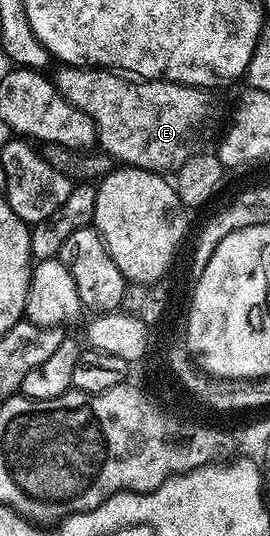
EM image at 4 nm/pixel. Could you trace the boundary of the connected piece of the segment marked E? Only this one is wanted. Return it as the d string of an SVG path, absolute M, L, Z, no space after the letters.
M64 63L56 66L58 69L51 73L51 80L55 88L67 98L79 111L86 113L95 123L97 128L97 145L100 146L108 156L112 157L114 162L120 163L125 167L134 169L146 169L152 173L162 175L176 170L178 165L182 165L188 157L194 157L195 154L202 152L206 148L205 140L209 137L209 132L213 129L213 101L208 97L204 88L195 85L179 85L175 81L166 81L164 79L130 79L124 72L114 71L112 69L102 69L91 65L67 65Z

